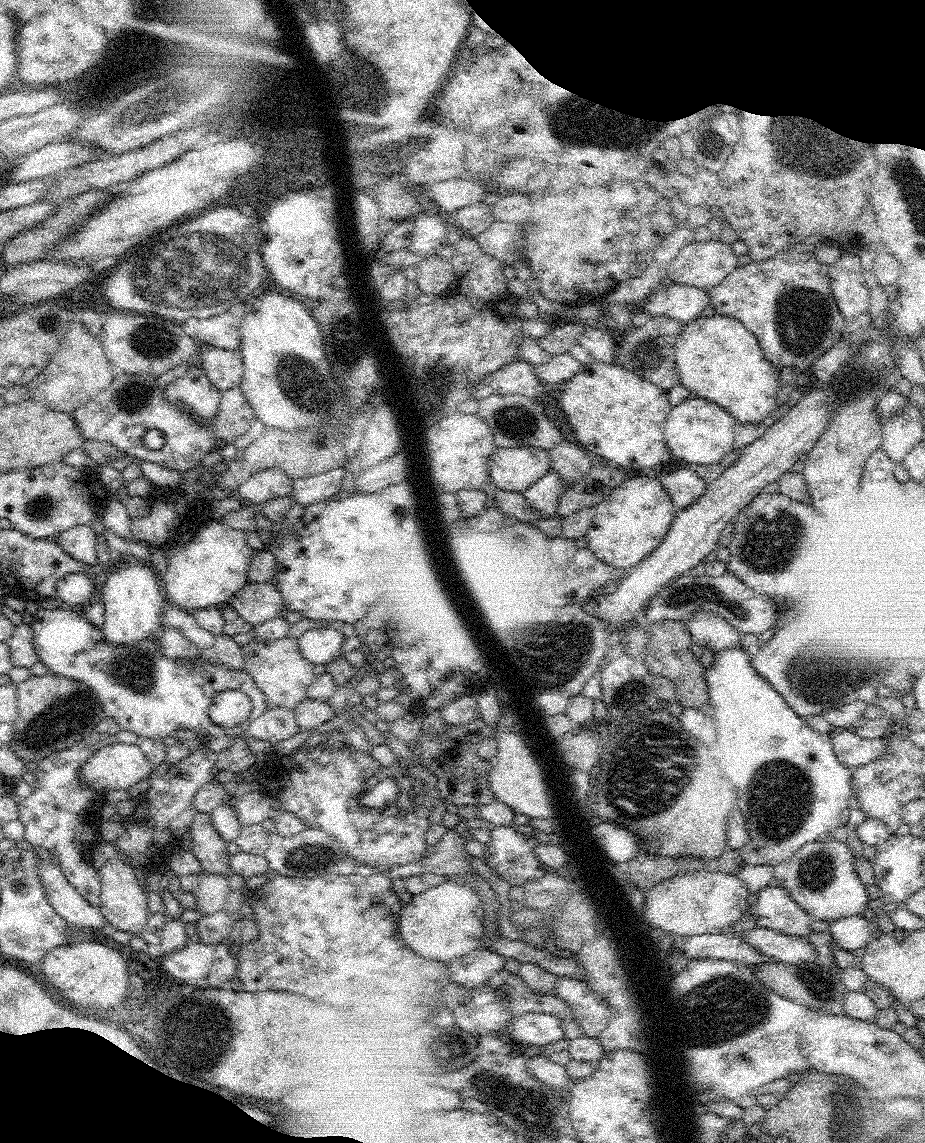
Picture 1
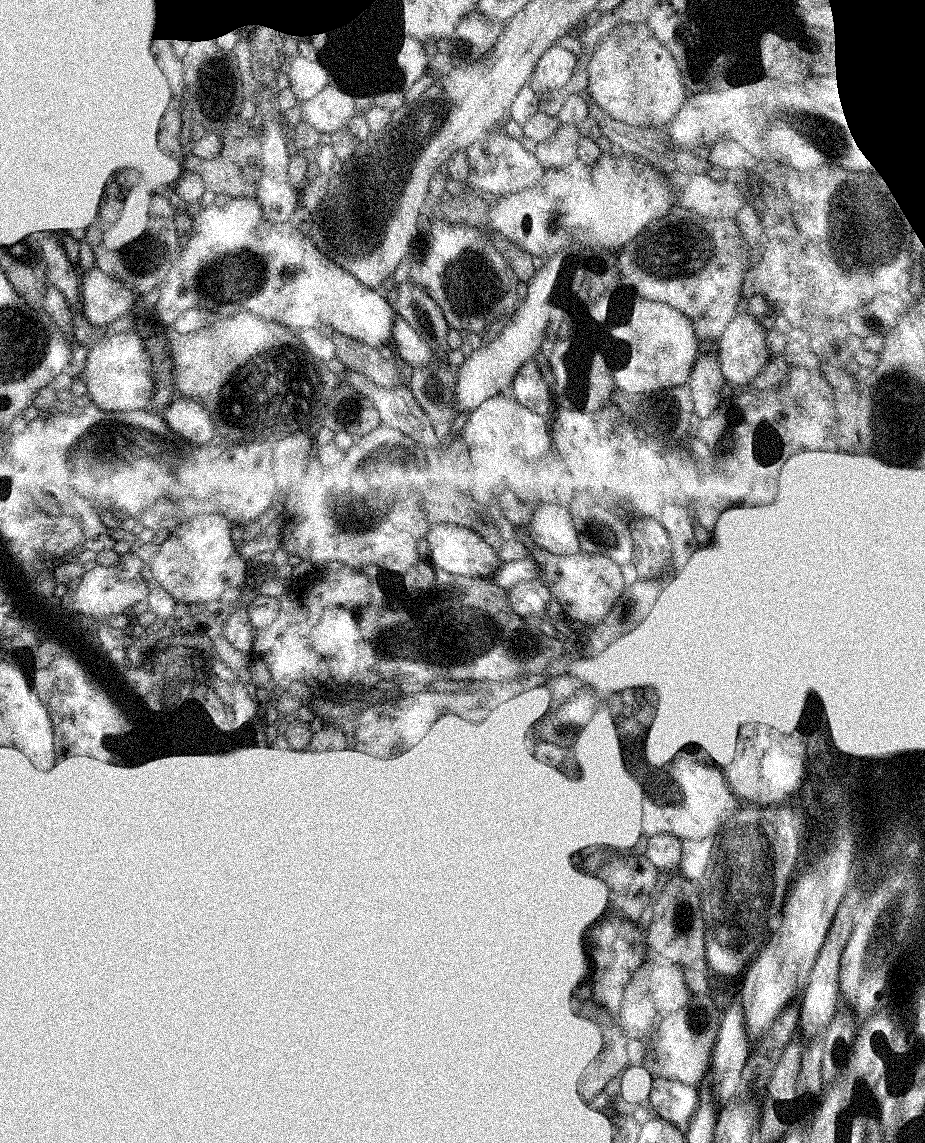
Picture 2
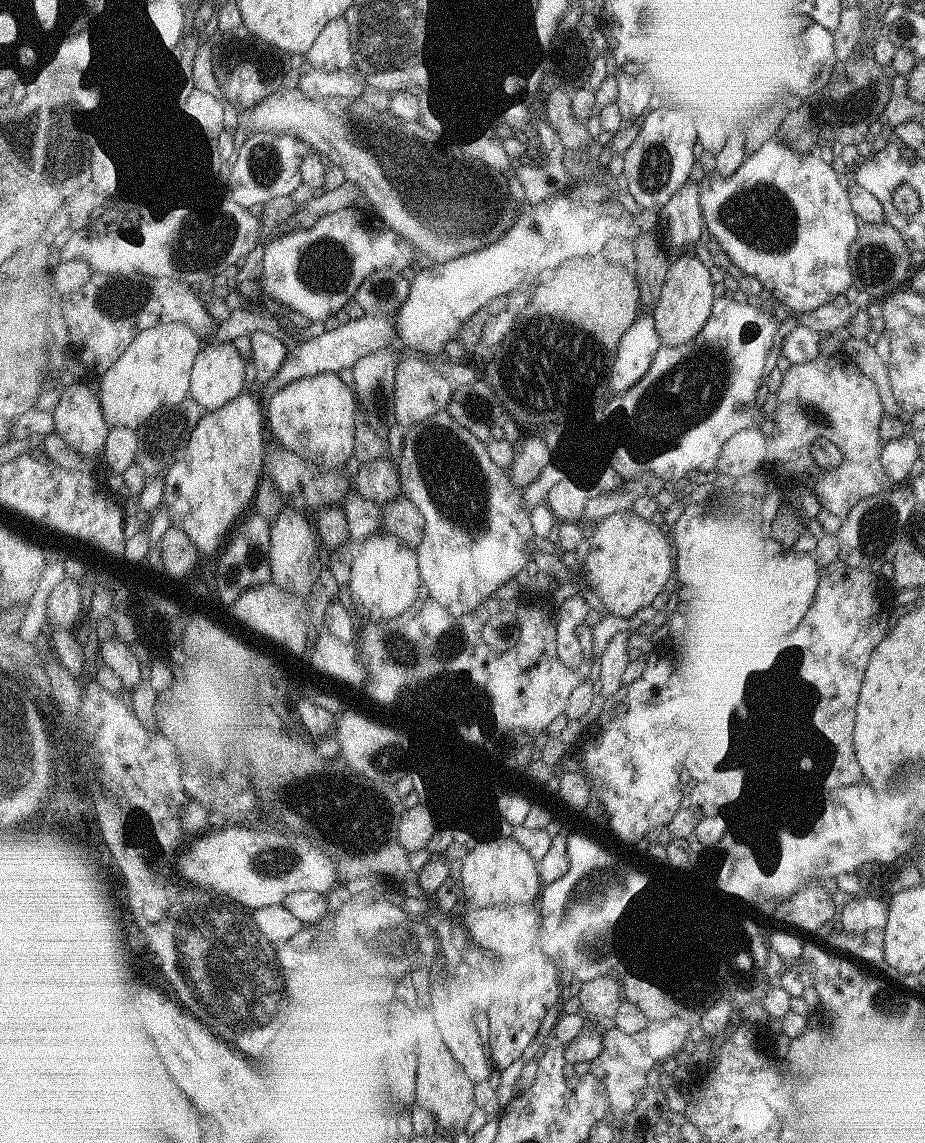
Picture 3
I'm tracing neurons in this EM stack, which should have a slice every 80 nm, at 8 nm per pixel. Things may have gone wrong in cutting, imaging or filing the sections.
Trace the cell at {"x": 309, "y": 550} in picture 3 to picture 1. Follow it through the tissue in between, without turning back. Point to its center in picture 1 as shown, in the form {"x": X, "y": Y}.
{"x": 514, "y": 470}

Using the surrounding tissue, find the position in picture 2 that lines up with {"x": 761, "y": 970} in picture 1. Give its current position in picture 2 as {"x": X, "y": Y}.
{"x": 42, "y": 312}

